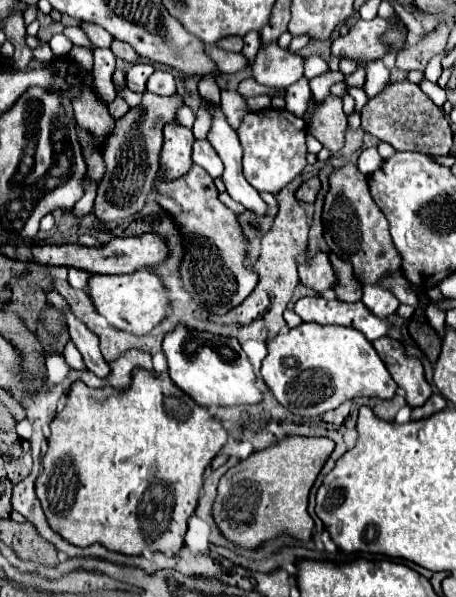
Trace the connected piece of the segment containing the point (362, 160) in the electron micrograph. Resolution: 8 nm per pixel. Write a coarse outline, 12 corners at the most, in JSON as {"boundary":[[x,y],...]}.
{"boundary":[[375,147],[359,155],[357,167],[367,177],[373,175],[383,159]]}

